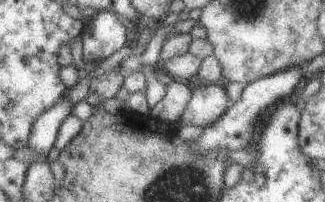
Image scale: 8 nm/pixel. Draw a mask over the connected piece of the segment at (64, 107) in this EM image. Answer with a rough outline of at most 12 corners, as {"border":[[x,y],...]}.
{"border":[[63,101],[39,119],[30,146],[48,156],[75,105]]}

